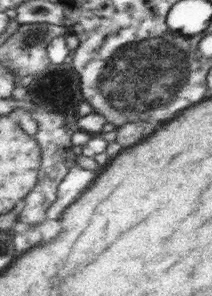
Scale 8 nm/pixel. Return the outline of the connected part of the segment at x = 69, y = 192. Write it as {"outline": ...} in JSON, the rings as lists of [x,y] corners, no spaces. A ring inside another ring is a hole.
{"outline":[[[78,165],[70,167],[67,176],[62,180],[62,183],[58,188],[58,199],[47,210],[49,218],[53,220],[59,220],[65,208],[69,208],[82,194],[85,189],[89,188],[95,177],[98,175],[99,169],[86,170],[82,169]]]}

